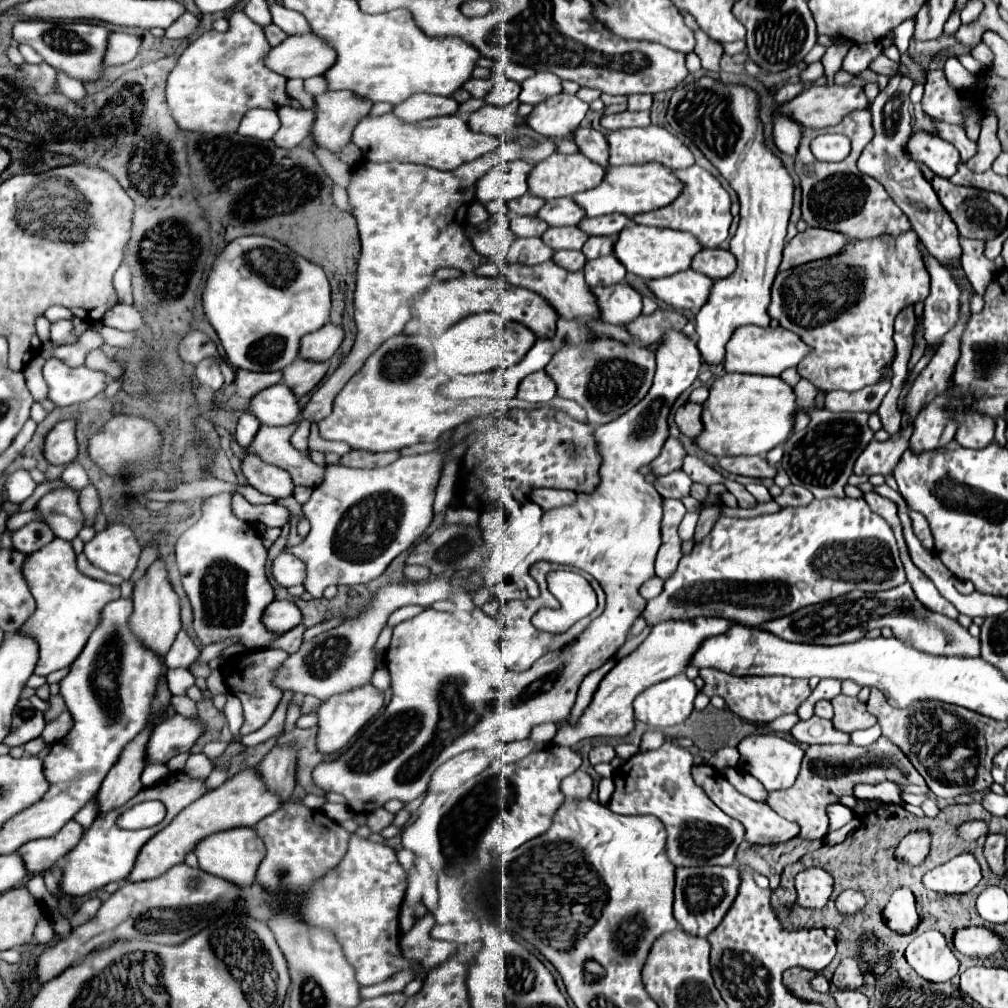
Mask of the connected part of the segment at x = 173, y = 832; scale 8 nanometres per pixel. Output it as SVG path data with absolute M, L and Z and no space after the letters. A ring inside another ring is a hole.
M246 769L246 771L230 777L220 787L206 793L198 801L194 801L188 809L184 809L184 813L174 817L174 821L168 827L164 827L160 833L156 833L140 849L140 855L136 859L136 865L134 865L128 881L146 881L146 879L160 877L170 867L184 863L184 857L190 851L194 851L196 843L206 839L210 833L228 831L228 829L236 829L236 827L254 827L262 817L266 817L268 813L274 813L280 805L282 805L280 799L266 789L266 785L262 783L256 769Z

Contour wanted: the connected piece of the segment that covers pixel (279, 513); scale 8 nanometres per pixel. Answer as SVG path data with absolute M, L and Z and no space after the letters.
M234 493L232 497L232 511L236 517L242 521L258 521L264 523L266 527L282 527L288 523L288 511L280 503L270 503L270 505L250 505L240 493Z

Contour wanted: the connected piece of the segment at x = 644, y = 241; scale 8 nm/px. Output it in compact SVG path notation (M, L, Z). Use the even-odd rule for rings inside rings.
M630 223L624 231L620 231L618 241L614 245L614 255L624 263L624 267L644 279L660 279L690 269L690 263L698 251L702 251L702 245L692 233L662 227L646 227L636 223Z

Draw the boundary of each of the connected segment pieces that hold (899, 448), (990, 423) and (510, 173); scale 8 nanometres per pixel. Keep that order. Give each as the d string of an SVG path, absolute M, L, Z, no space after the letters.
M912 427L904 433L898 433L896 437L890 437L888 441L870 441L870 445L864 449L864 453L858 457L854 465L856 475L888 475L900 461L902 453L908 449L908 439L912 435Z
M950 403L950 405L954 405L954 409L958 411L958 417L962 421L962 425L958 427L958 433L956 433L956 439L960 445L964 445L968 449L984 449L994 441L994 429L996 429L994 419L984 417L980 413L972 413L972 415L968 413L968 417L966 417L962 403Z
M510 161L492 167L478 183L476 183L476 199L480 203L502 199L512 201L522 197L528 191L528 175L534 165L526 161Z

